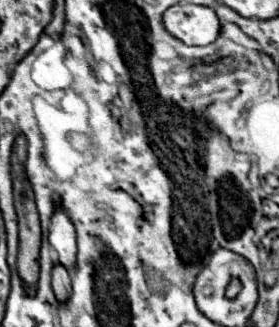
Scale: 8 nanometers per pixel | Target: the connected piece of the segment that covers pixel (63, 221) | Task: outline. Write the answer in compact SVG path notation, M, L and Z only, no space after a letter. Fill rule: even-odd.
M57 204L57 210L53 214L51 220L51 232L49 232L49 242L57 252L57 262L67 268L73 270L75 262L77 262L77 244L75 244L75 228L69 222L67 214L61 210L61 206Z

